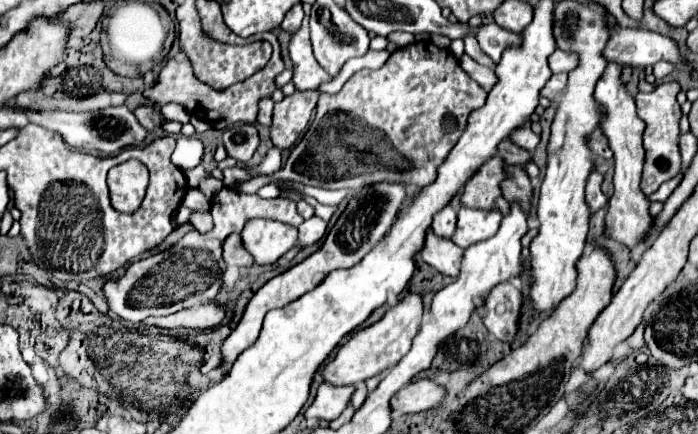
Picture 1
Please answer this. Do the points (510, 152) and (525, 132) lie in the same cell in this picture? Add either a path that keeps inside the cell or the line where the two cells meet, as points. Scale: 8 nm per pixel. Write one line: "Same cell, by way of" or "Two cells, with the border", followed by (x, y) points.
Two cells, with the border (510, 138), (514, 143), (516, 143), (516, 145), (519, 145), (520, 147), (523, 147), (524, 149), (527, 149), (529, 152), (532, 153)

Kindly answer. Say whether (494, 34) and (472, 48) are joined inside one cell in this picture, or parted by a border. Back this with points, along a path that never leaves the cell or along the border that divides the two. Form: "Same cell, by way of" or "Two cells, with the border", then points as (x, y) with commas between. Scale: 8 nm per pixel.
Two cells, with the border (473, 31), (476, 36), (476, 39), (478, 40), (478, 43), (480, 44), (480, 47), (484, 50), (484, 53), (486, 55), (489, 55), (497, 64)

